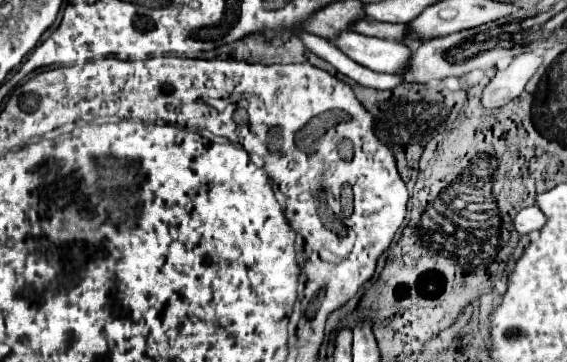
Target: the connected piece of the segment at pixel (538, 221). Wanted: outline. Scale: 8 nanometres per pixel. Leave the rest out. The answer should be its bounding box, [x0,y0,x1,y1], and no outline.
[513,205,545,235]

